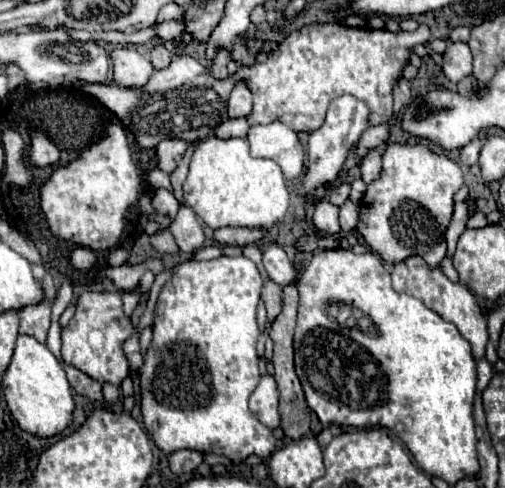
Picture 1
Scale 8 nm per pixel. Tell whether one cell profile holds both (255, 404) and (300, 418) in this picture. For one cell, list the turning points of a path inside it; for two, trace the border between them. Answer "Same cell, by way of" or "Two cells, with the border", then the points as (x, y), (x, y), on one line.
Two cells, with the border (274, 375), (276, 382), (278, 383), (280, 393), (279, 413), (281, 416), (281, 426)

